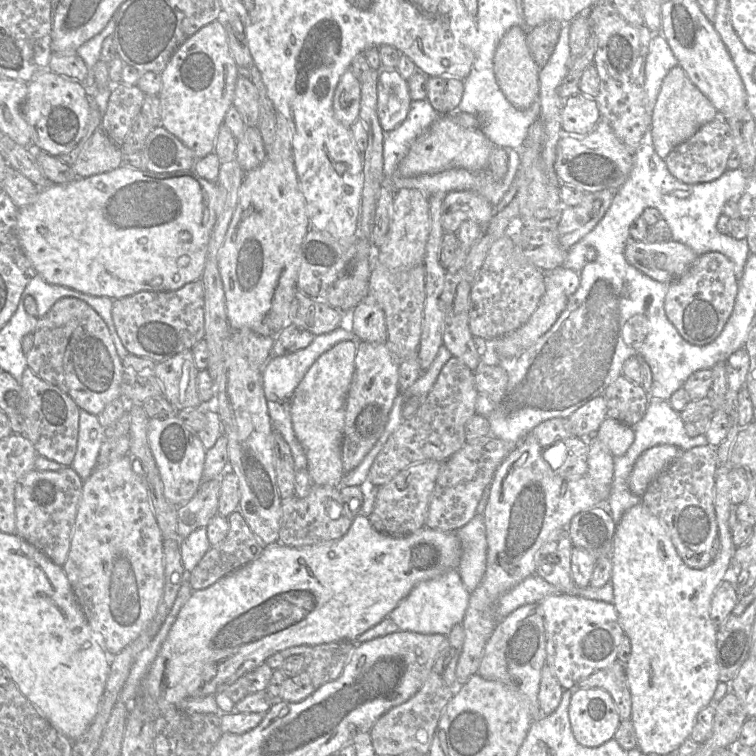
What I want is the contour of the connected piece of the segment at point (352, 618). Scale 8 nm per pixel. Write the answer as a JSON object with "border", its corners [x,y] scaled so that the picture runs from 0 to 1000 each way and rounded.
{"border":[[[476,679],[467,685],[463,698],[448,713],[402,724],[384,724],[370,717],[352,721],[347,733],[339,741],[299,761],[279,775],[254,783],[249,795],[238,806],[218,848],[214,851],[209,866],[188,902],[187,919],[196,919],[200,922],[201,930],[209,930],[213,947],[222,940],[239,940],[234,938],[233,933],[247,925],[284,919],[290,913],[307,905],[315,897],[351,876],[360,865],[372,862],[378,857],[394,853],[417,854],[444,848],[464,848],[470,851],[475,840],[513,816],[526,798],[553,771],[577,765],[593,754],[603,753],[608,734],[610,721],[602,704],[585,704],[561,696],[538,709],[519,710],[497,702],[492,697],[488,685]]]}

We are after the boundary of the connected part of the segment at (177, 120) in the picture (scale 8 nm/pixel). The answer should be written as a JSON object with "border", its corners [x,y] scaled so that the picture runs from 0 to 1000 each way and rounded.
{"border":[[[294,20],[247,50],[213,95],[213,167],[251,197],[259,210],[283,200],[290,169],[302,144],[308,140],[313,90],[303,65]]]}

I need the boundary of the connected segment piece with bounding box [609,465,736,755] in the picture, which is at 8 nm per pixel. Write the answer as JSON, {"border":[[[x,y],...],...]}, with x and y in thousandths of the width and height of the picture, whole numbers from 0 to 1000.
{"border":[[[952,615],[946,626],[944,669],[952,721],[946,738],[934,751],[915,753],[903,743],[880,692],[849,664],[831,673],[815,693],[806,770],[811,775],[811,800],[819,824],[835,851],[833,870],[827,878],[835,918],[835,954],[843,987],[853,997],[884,999],[896,995],[901,984],[913,976],[923,943],[944,931],[951,882],[947,874],[948,829],[939,817],[939,799],[947,778],[958,767],[974,726],[963,689],[967,676],[964,616]]]}

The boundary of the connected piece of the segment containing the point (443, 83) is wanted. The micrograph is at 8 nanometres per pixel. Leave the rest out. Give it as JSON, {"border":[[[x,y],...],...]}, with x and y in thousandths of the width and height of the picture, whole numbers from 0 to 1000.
{"border":[[[569,101],[565,112],[565,132],[582,152],[604,146],[614,119],[612,104]]]}

